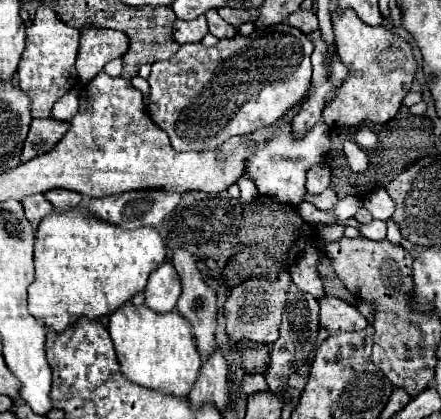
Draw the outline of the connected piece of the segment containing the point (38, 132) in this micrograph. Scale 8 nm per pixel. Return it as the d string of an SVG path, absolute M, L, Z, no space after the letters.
M55 118L33 120L21 152L21 162L53 150L53 146L67 134L67 130L69 130L69 122L59 122Z

